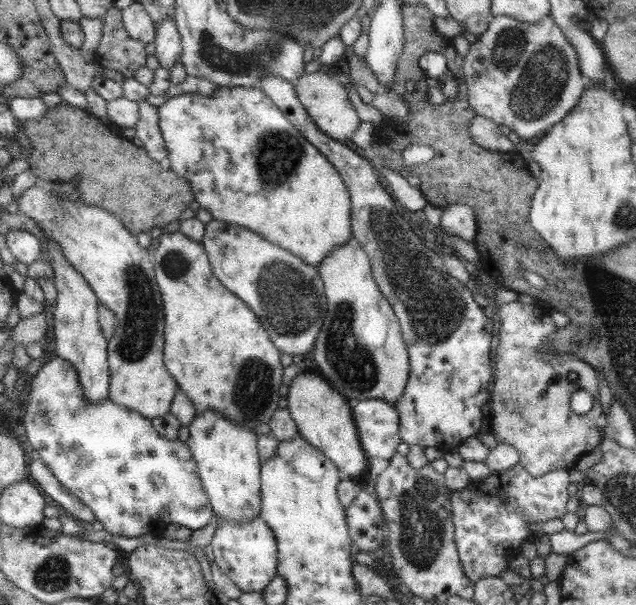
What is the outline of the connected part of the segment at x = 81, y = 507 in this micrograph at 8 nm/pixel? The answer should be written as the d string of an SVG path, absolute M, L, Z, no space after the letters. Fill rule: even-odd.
M39 457L35 458L30 463L30 474L34 482L39 488L55 500L61 507L63 507L68 513L74 516L75 520L81 519L89 523L93 523L96 519L94 511L86 504L83 503L79 496L76 496L74 492L65 487L58 476L51 471L50 467Z

